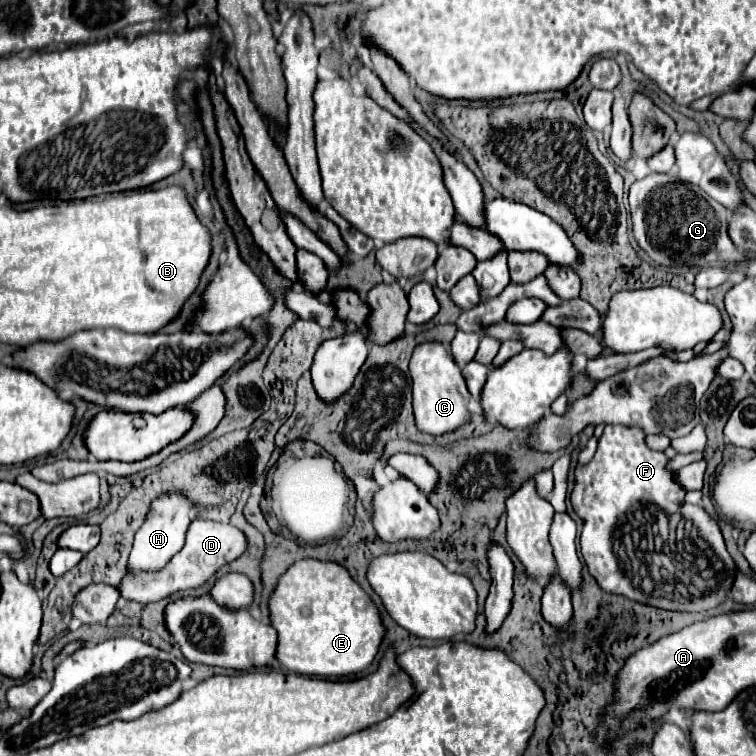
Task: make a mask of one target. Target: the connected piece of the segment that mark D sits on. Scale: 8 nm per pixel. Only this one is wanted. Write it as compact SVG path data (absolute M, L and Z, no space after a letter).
M194 518L186 530L184 546L180 548L180 552L176 556L172 556L172 562L168 562L164 568L160 568L160 572L126 570L124 582L120 582L120 586L116 586L116 590L126 600L148 604L148 602L162 600L164 596L170 596L170 594L180 592L180 590L198 588L206 580L214 578L218 568L230 564L236 556L240 556L246 550L246 546L248 546L246 536L238 528L234 528L230 524Z

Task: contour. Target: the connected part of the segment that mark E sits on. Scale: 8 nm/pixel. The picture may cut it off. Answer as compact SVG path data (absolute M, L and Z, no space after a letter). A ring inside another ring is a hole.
M314 558L296 560L284 576L280 576L270 600L270 624L278 632L278 646L276 646L276 662L290 672L310 674L310 676L324 676L324 678L338 678L348 674L358 674L370 666L374 656L378 654L378 646L384 636L384 626L380 614L374 604L370 604L368 594L350 578L348 570L334 562L322 562ZM356 602L364 602L364 608L358 608Z

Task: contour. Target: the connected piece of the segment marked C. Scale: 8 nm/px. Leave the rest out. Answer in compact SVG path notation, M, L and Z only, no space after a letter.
M424 342L414 348L410 358L410 378L414 394L414 416L416 426L432 436L452 432L468 422L468 388L460 374L460 366L454 362L448 344L442 342Z

